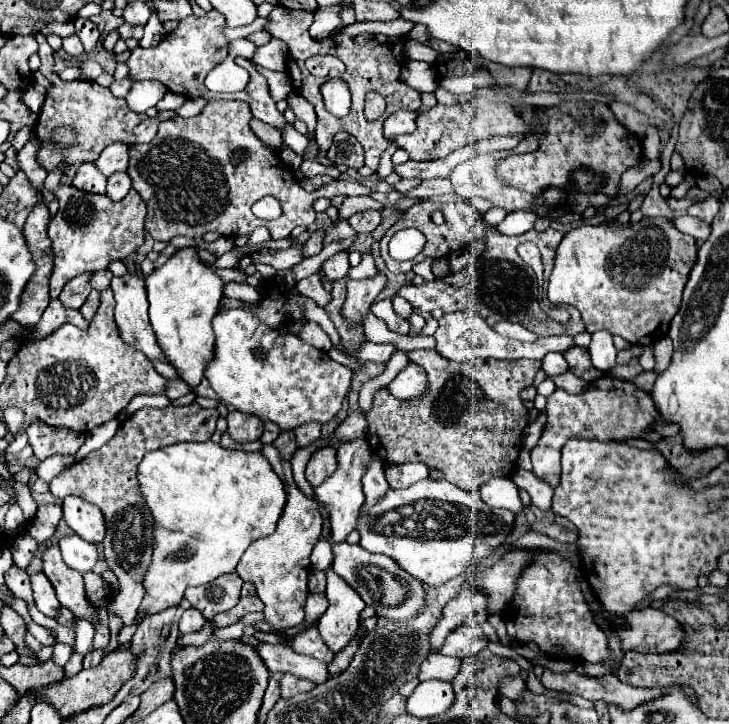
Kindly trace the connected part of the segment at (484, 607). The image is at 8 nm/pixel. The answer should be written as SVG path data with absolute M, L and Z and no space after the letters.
M464 586L458 598L450 600L444 608L442 620L436 624L434 632L430 634L432 650L438 650L444 638L460 624L484 624L488 620L488 598L484 592L474 592L472 588Z

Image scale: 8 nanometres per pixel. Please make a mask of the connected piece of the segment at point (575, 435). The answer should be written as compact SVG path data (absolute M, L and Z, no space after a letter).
M610 374L598 378L580 394L568 394L566 390L556 388L556 392L548 396L546 414L546 430L542 432L538 448L534 448L530 456L534 474L552 488L556 488L560 480L560 450L568 438L596 442L626 442L630 438L640 438L652 432L658 424L670 424L670 420L662 418L648 392L634 386L634 382L622 382L620 378L614 378Z

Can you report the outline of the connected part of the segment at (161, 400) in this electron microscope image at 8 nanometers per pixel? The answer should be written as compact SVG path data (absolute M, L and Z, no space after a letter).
M136 396L126 408L124 412L118 416L118 420L128 420L130 416L134 416L140 408L166 408L170 406L168 396Z

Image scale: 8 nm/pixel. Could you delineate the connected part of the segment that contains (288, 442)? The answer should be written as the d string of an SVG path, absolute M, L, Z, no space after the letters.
M282 430L280 436L274 440L274 446L278 446L282 456L286 456L286 460L290 460L292 452L298 448L296 440L294 440L294 432L292 430Z

